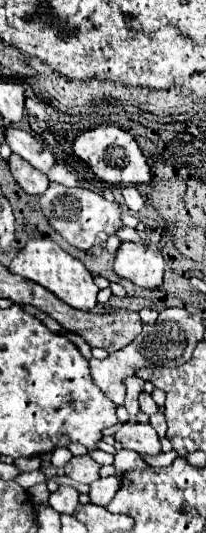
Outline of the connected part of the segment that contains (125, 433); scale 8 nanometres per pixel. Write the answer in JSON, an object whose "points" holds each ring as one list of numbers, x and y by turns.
{"points":[[123,424,123,428,115,434,115,440,121,442,123,448,135,450,139,454,149,454,149,456,161,454,159,436,151,428,151,424]]}

